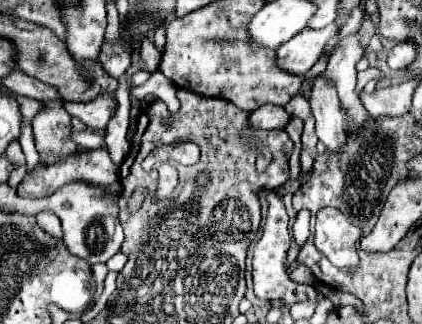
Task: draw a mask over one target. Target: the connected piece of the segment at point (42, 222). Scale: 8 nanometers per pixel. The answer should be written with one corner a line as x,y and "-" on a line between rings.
40,213
36,217
38,221
38,227
44,231
44,233
50,233
54,235
54,239
62,239
62,229
60,229
60,221
56,219
56,215
50,215
50,213

